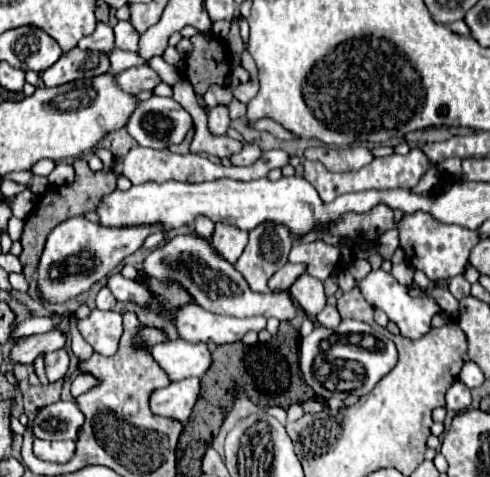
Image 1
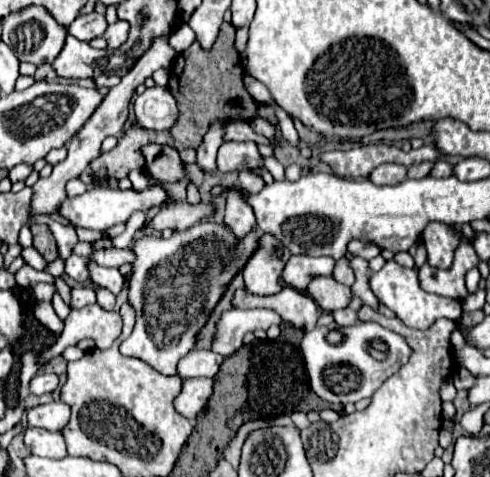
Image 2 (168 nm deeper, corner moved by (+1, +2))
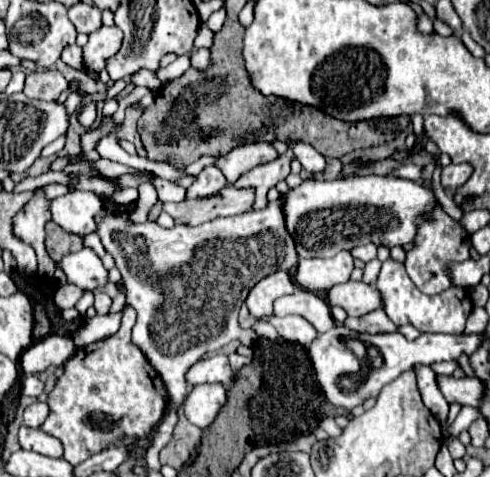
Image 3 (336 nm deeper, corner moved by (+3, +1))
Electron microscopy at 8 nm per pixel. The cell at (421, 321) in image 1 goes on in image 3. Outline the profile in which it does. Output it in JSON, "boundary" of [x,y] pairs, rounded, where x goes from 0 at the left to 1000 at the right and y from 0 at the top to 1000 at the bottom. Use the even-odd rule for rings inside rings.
{"boundary":[[[790,543],[778,560],[773,585],[769,585],[769,610],[782,627],[782,648],[790,665],[814,686],[839,677],[859,698],[945,698],[949,673],[965,648],[965,631],[953,606],[920,602],[896,618],[867,618],[859,614],[843,589],[831,581],[827,556],[802,543]]]}

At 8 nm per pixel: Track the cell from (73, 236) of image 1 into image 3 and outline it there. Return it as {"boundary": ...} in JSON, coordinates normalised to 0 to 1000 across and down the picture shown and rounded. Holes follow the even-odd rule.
{"boundary":[[[463,388],[459,396],[451,396],[447,405],[431,413],[333,426],[333,438],[361,468],[398,476],[398,472],[410,472],[443,455],[500,447],[512,438],[512,421],[516,421],[512,396],[480,396],[476,388]]]}

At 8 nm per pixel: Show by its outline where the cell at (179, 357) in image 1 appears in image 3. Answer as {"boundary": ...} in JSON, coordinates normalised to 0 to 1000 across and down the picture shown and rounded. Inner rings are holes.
{"boundary":[[[435,744],[435,748],[418,748],[406,753],[402,761],[394,761],[382,782],[378,795],[386,807],[410,807],[410,803],[451,803],[459,811],[471,811],[476,803],[476,774],[467,769],[463,744]]]}

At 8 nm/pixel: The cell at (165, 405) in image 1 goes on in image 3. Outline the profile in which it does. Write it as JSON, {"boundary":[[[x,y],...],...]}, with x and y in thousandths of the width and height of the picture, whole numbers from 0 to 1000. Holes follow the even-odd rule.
{"boundary":[[[447,803],[398,807],[373,845],[373,866],[394,891],[418,899],[435,887],[443,862],[455,853],[459,841],[463,816],[455,807]]]}

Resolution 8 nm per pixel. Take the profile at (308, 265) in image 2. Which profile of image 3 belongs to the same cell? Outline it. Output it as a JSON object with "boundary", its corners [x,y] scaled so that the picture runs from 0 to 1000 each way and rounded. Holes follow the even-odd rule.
{"boundary":[[[696,526],[671,543],[610,543],[602,589],[627,610],[667,610],[688,593],[712,589],[720,568],[720,539],[712,526]]]}

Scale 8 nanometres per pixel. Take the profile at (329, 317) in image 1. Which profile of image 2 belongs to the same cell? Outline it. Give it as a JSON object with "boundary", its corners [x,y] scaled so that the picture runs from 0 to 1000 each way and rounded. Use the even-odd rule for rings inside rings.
{"boundary":[[[724,642],[688,650],[688,654],[680,654],[680,662],[684,662],[684,675],[688,675],[692,683],[712,683],[712,679],[733,679],[733,675],[737,675],[737,671],[729,667],[729,650],[724,650]]]}

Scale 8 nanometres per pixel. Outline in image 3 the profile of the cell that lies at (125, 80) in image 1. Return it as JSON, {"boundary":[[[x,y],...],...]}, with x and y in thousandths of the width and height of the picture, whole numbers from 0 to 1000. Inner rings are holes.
{"boundary":[[[145,94],[145,99],[129,103],[124,124],[133,124],[133,132],[137,132],[141,140],[149,140],[153,149],[182,153],[182,140],[178,140],[178,132],[173,132],[173,124],[169,124],[169,111],[165,111],[165,99],[161,99],[161,94]]]}

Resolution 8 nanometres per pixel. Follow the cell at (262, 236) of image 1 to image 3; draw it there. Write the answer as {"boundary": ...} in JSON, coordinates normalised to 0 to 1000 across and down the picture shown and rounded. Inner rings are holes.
{"boundary":[[[561,568],[533,585],[504,618],[504,644],[520,669],[557,656],[557,631],[573,618],[590,618],[602,610],[602,593],[590,585],[590,572]]]}

